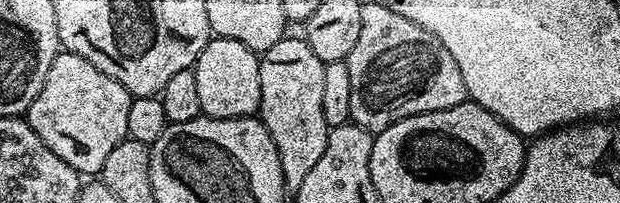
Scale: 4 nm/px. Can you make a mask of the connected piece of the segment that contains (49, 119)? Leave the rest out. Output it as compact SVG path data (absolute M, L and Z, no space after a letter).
M62 50L57 53L47 74L47 82L43 82L43 90L39 90L35 102L31 102L27 119L35 134L39 134L41 141L51 150L55 150L55 154L59 154L59 158L63 158L67 166L74 168L78 174L97 174L100 173L103 162L107 162L107 154L111 154L111 150L115 150L115 146L119 146L119 142L128 137L127 114L131 110L133 99L124 84L103 74L103 70L91 66L87 58Z

